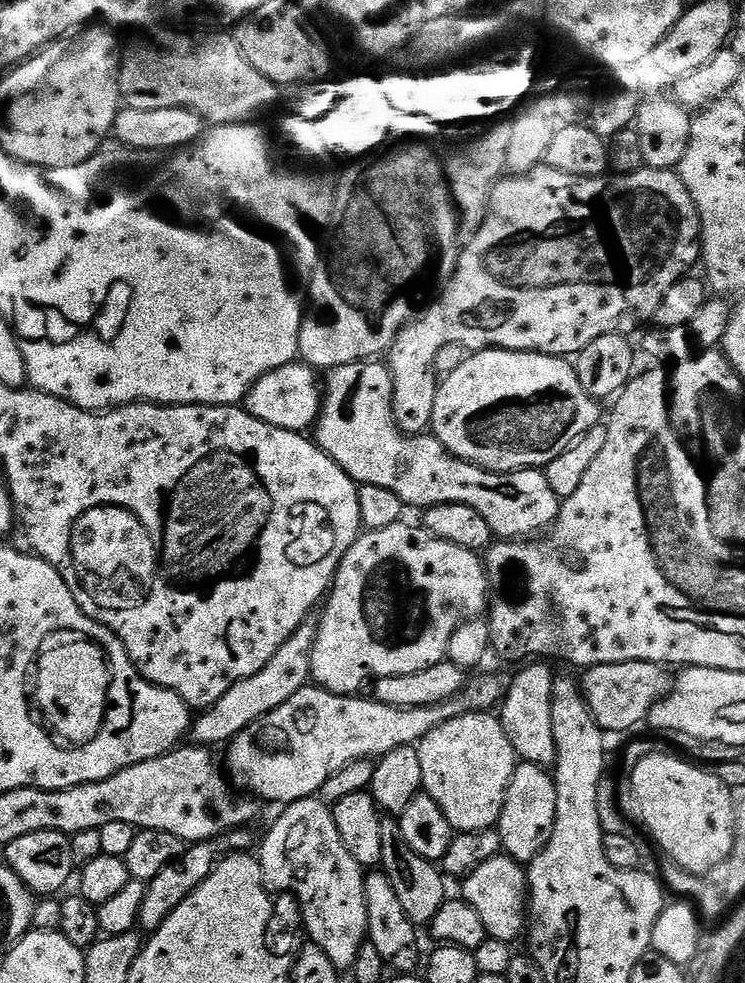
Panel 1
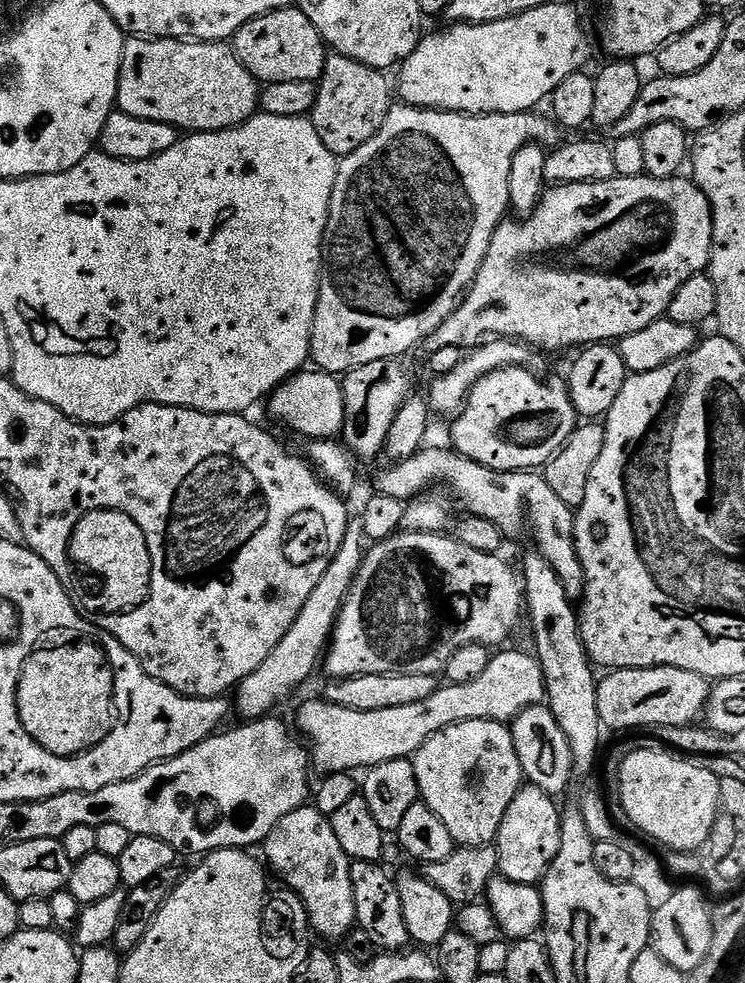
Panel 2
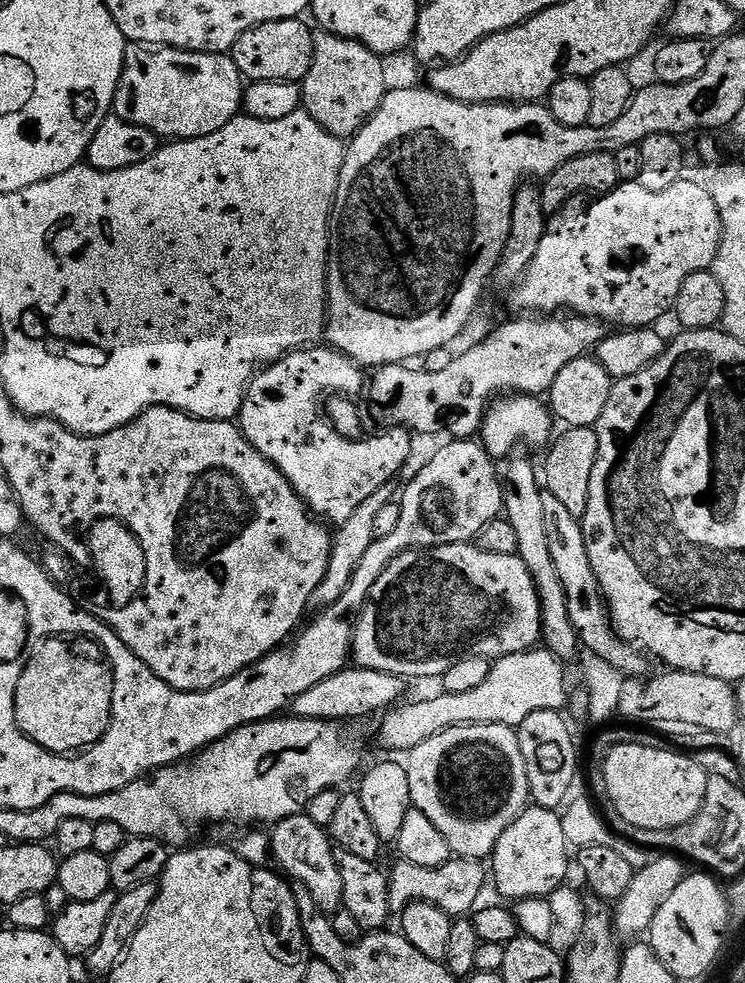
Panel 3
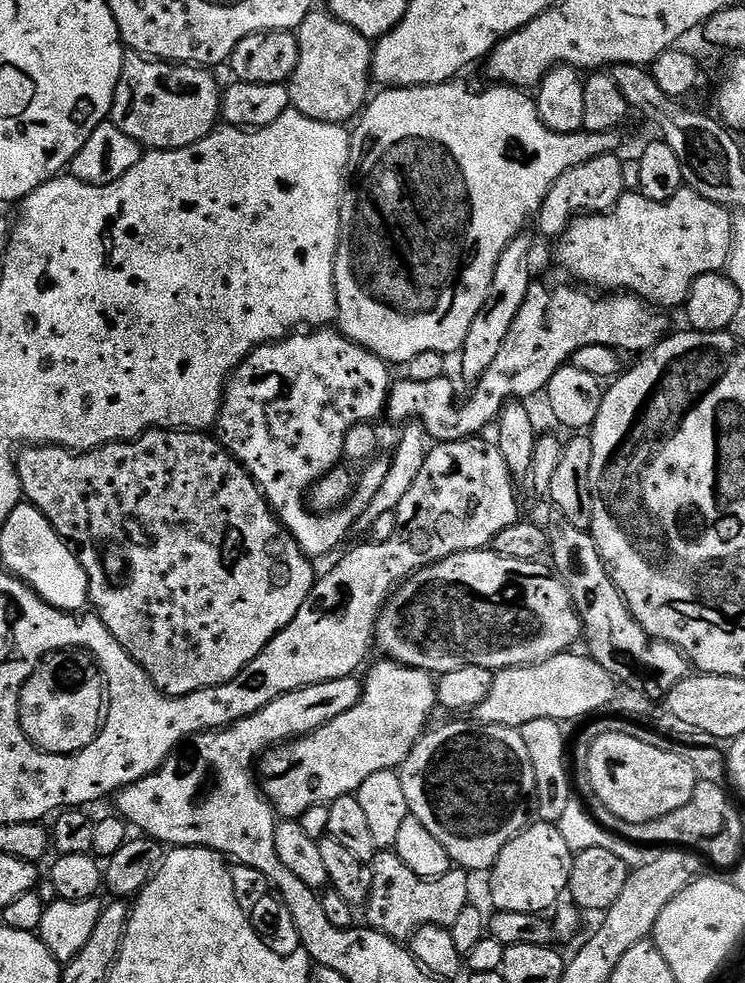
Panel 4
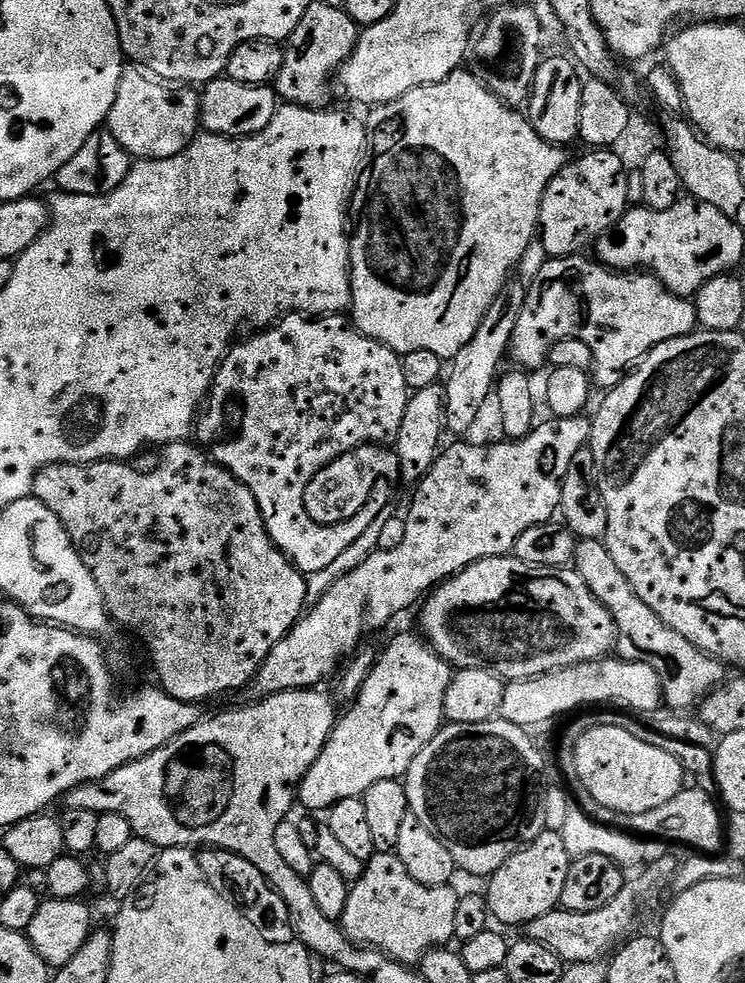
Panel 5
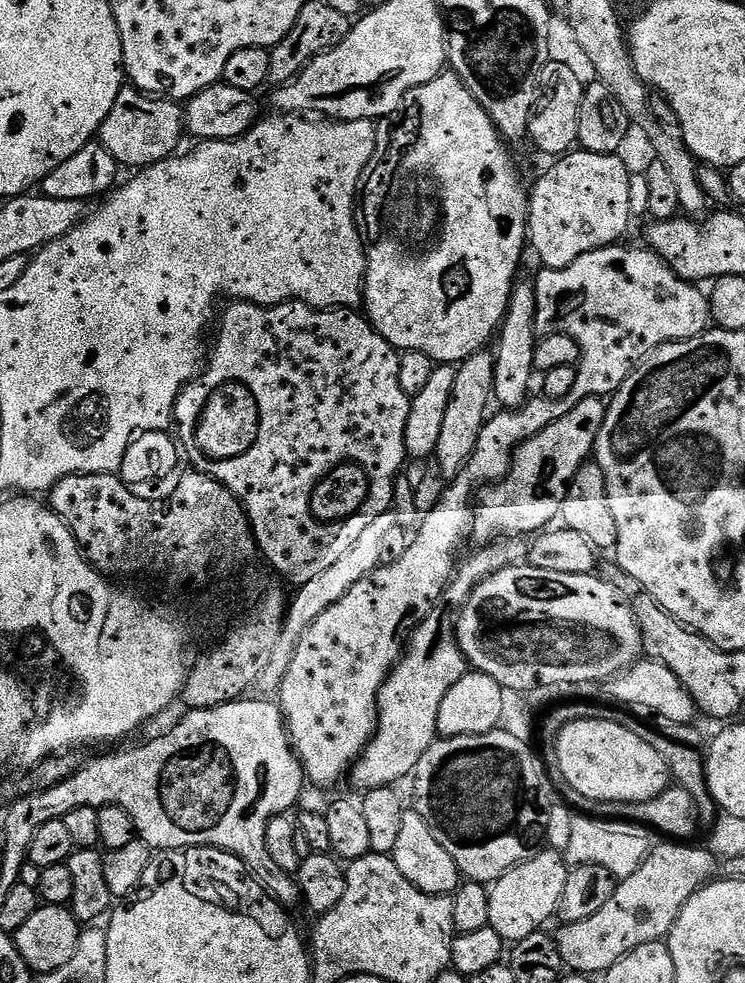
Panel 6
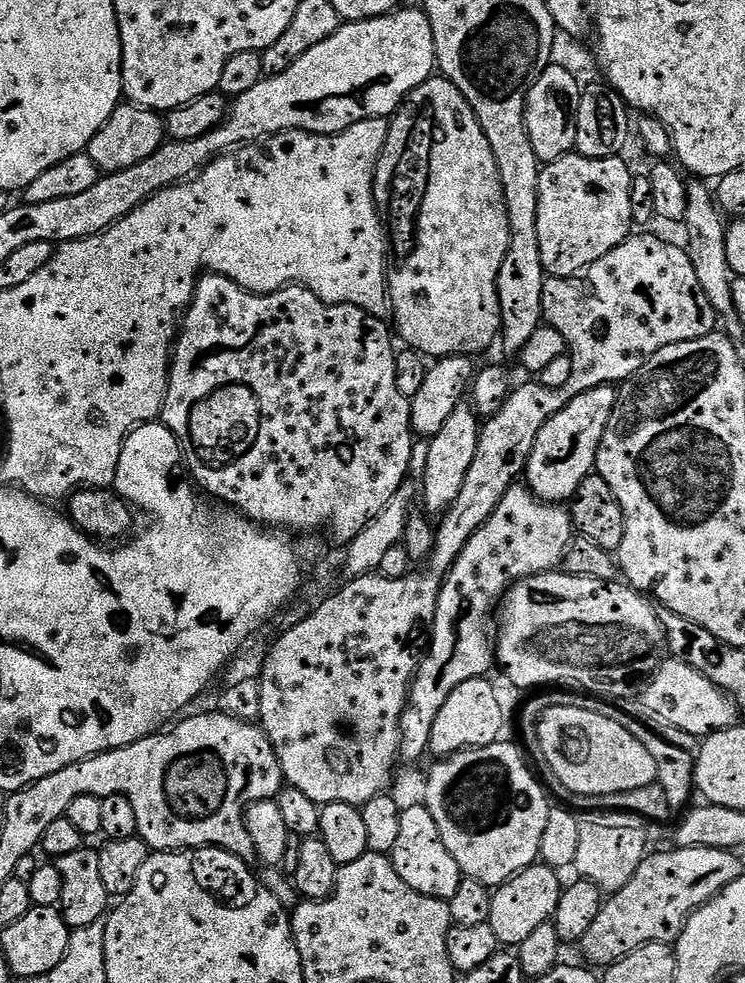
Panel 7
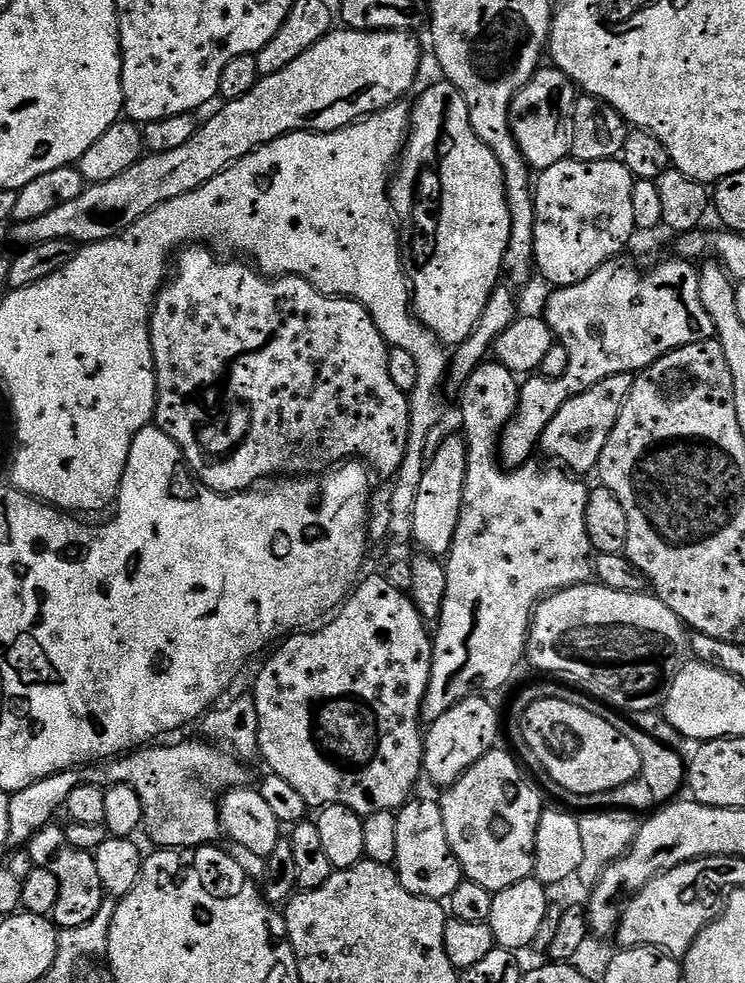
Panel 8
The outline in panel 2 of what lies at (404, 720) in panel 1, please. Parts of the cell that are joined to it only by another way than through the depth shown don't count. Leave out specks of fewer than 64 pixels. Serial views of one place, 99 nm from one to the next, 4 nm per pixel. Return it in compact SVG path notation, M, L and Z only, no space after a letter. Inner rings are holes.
M500 650L493 655L491 662L486 666L486 671L478 678L457 684L445 683L443 686L437 687L436 692L430 694L430 698L426 698L422 702L414 702L414 706L394 706L390 710L350 710L346 706L332 704L326 698L306 701L300 708L298 732L306 740L308 736L310 760L315 771L317 768L320 774L352 774L355 773L355 768L367 770L377 768L382 762L406 760L415 757L416 751L434 734L438 734L450 726L471 720L511 722L522 710L532 708L536 704L544 704L546 700L544 675L540 661L531 651L504 651L508 650Z

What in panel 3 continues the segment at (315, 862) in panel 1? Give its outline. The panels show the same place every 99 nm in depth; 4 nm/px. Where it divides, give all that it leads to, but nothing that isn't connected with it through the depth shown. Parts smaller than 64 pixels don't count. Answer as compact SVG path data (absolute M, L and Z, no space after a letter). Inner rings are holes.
M301 814L281 820L279 824L271 829L270 835L275 863L277 865L280 863L281 866L279 865L279 867L299 887L308 891L310 898L314 898L314 902L323 912L335 914L341 911L344 903L342 876L338 874L334 845L329 833L325 829L319 828L307 814Z

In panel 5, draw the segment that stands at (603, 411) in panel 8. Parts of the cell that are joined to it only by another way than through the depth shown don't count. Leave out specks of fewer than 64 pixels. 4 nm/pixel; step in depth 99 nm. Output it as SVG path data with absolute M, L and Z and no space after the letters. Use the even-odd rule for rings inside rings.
M579 415L571 416L568 420L548 418L545 424L537 423L529 436L515 442L496 444L493 448L483 448L480 444L460 444L464 442L452 442L456 444L449 448L447 445L436 457L430 474L426 474L426 478L413 491L417 492L413 494L412 505L404 516L406 535L402 537L402 542L394 550L370 553L356 569L338 578L324 596L301 615L297 624L284 635L282 642L270 650L266 662L256 672L250 685L250 692L256 695L253 697L263 698L279 692L323 685L323 680L357 651L355 648L359 646L364 632L386 627L399 612L406 611L411 604L419 605L433 588L451 576L457 576L474 562L509 555L515 549L518 538L522 538L530 526L549 523L557 515L566 470L570 470L574 454L586 447L591 435L591 419Z

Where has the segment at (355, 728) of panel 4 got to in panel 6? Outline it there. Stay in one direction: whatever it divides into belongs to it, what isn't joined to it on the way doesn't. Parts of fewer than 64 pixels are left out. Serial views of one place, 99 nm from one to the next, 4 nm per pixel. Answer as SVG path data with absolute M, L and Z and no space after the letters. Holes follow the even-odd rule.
M432 612L423 624L416 627L406 645L404 655L400 658L400 663L386 678L380 696L376 699L376 733L372 735L372 741L364 747L359 760L350 769L350 780L353 780L360 790L396 786L399 785L399 780L404 780L407 776L409 779L415 773L422 754L426 754L426 750L438 738L438 706L442 706L442 698L446 698L450 686L454 686L454 682L458 682L458 678L462 678L465 672L469 671L470 665L462 654L460 643L456 640L453 613L451 616L448 612L442 612Z

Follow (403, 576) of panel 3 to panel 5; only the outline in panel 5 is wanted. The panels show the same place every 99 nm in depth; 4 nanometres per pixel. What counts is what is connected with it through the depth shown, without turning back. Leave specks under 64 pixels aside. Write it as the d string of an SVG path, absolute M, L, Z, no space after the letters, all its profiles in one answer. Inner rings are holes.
M515 555L495 556L474 562L468 568L464 568L443 584L432 589L430 595L423 601L420 612L420 628L423 639L432 645L433 650L442 657L453 669L477 668L478 670L490 670L495 676L499 676L505 682L513 680L529 680L535 676L541 676L547 672L557 672L560 668L573 668L575 664L585 664L595 660L605 659L616 647L616 624L602 602L594 598L594 594L582 582L582 578L571 567L567 568L535 568L526 562L516 559Z

